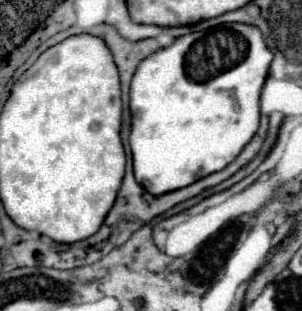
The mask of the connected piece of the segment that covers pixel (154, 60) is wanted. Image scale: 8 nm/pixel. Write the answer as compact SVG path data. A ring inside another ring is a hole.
M223 24L211 30L191 32L177 38L169 48L147 56L129 90L131 132L129 146L133 154L135 180L153 196L185 188L199 178L229 166L259 128L259 94L273 60L259 28L243 24Z

